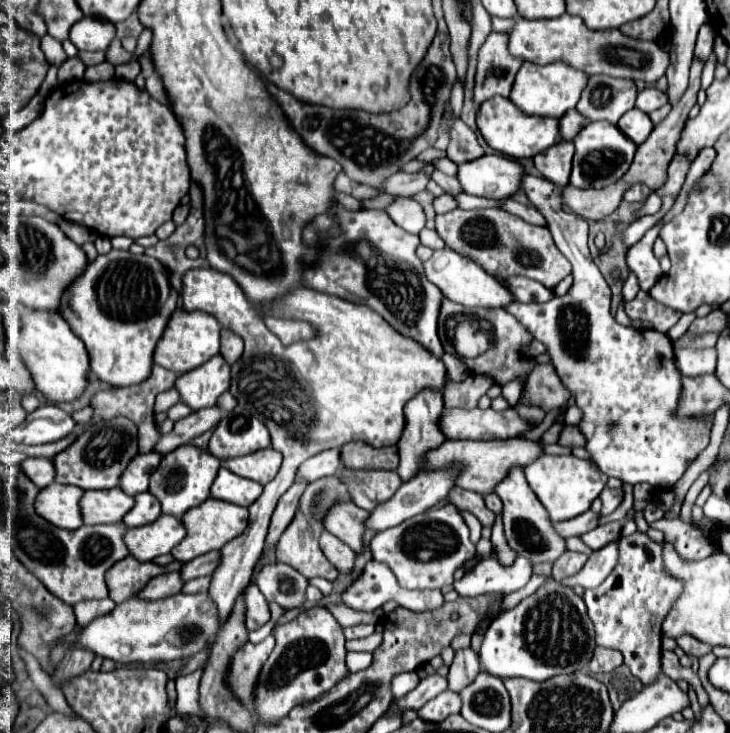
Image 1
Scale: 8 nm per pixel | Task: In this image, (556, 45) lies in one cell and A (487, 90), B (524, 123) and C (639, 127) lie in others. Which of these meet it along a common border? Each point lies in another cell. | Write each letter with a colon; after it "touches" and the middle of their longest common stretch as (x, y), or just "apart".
A: touches (509, 51)
B: apart
C: apart

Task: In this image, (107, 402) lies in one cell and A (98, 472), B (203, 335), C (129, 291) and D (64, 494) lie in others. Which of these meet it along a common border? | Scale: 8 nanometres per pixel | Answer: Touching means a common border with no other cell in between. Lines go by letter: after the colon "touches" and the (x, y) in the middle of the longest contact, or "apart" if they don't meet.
A: touches (132, 421)
B: touches (167, 369)
C: touches (137, 384)
D: apart

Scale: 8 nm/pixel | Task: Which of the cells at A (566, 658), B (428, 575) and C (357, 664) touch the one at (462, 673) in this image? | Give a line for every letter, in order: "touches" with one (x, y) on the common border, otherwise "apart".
A: touches (479, 661)
B: apart
C: apart

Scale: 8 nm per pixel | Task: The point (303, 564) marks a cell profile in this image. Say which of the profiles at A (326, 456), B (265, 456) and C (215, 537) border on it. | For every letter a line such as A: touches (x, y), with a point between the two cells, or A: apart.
A: touches (322, 477)
B: apart
C: apart

